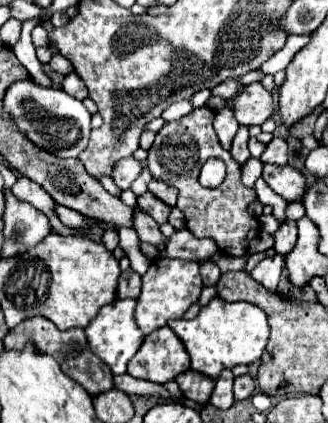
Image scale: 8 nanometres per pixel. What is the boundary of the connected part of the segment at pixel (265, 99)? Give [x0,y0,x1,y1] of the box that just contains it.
[232,85,272,125]

